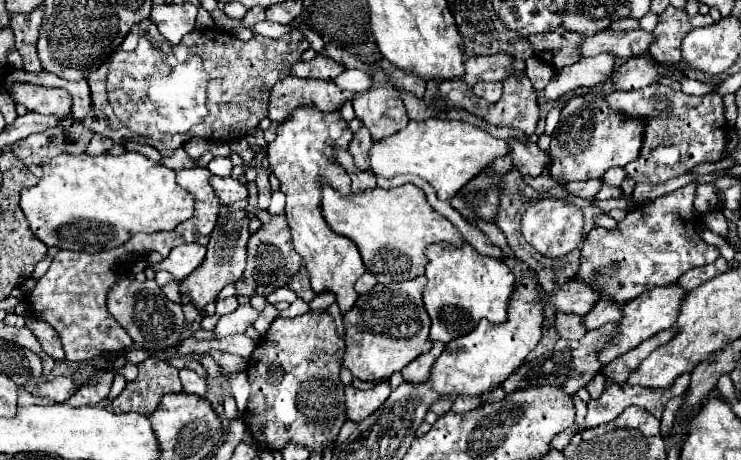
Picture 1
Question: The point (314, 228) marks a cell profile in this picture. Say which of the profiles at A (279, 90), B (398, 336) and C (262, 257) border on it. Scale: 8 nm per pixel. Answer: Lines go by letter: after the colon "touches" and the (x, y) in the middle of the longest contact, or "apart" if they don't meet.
A: touches (306, 104)
B: touches (352, 306)
C: touches (292, 241)

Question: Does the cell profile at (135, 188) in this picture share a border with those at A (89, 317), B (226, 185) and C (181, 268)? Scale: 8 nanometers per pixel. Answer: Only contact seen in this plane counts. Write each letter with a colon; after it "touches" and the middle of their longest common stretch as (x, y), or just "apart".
A: touches (143, 231)
B: apart
C: apart

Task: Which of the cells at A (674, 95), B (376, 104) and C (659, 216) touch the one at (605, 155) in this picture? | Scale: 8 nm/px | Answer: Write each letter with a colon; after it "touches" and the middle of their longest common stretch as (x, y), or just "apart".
A: touches (632, 118)
B: apart
C: apart

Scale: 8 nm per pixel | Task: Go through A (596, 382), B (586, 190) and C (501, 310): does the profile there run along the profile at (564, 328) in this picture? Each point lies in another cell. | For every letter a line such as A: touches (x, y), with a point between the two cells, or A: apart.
A: apart
B: apart
C: apart

